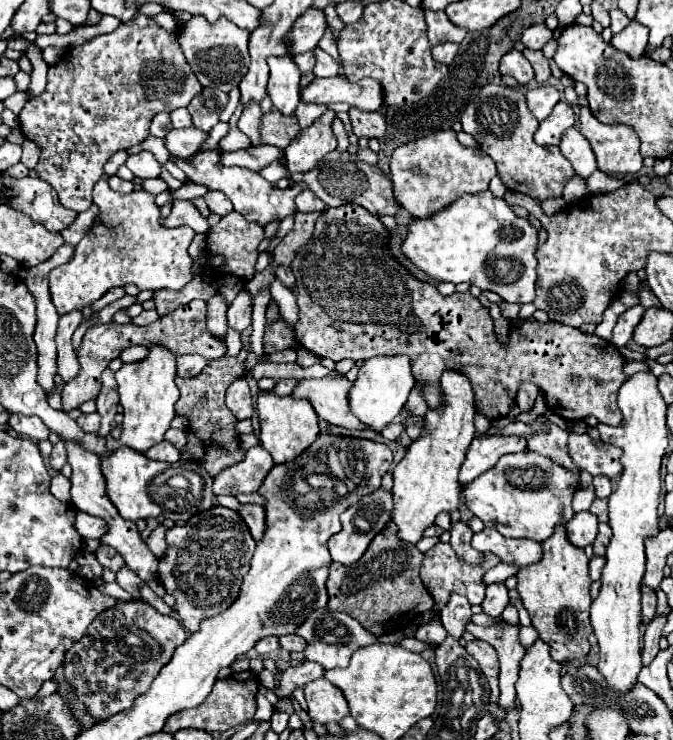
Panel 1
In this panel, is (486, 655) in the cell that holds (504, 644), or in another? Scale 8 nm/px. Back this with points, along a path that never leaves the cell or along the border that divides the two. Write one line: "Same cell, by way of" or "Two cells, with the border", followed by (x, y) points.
Two cells, with the border (476, 639), (491, 644), (491, 646), (493, 646), (493, 648), (497, 650), (498, 661), (500, 664), (500, 673), (498, 677), (500, 696), (498, 703)

